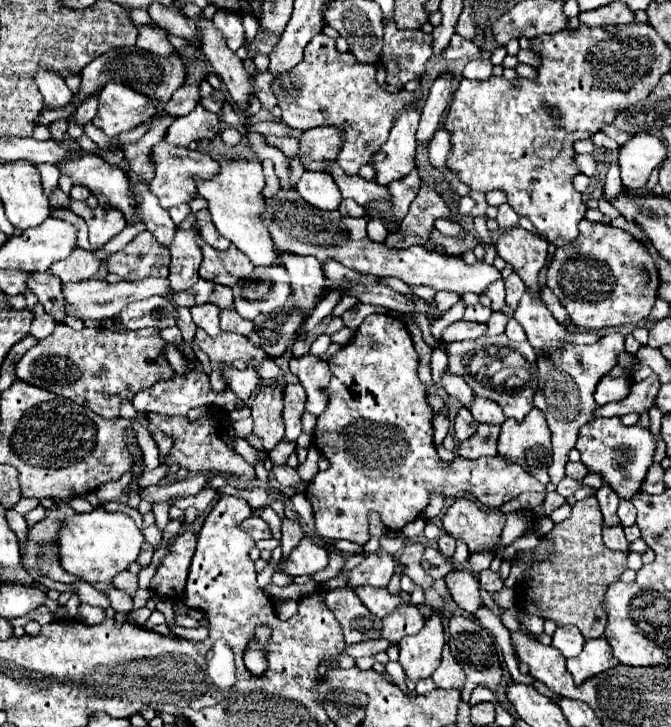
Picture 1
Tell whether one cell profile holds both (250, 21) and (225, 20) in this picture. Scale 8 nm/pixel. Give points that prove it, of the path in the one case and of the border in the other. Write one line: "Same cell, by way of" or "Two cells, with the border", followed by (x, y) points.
Two cells, with the border (241, 13), (242, 24), (245, 31), (245, 38), (247, 39), (246, 43)

